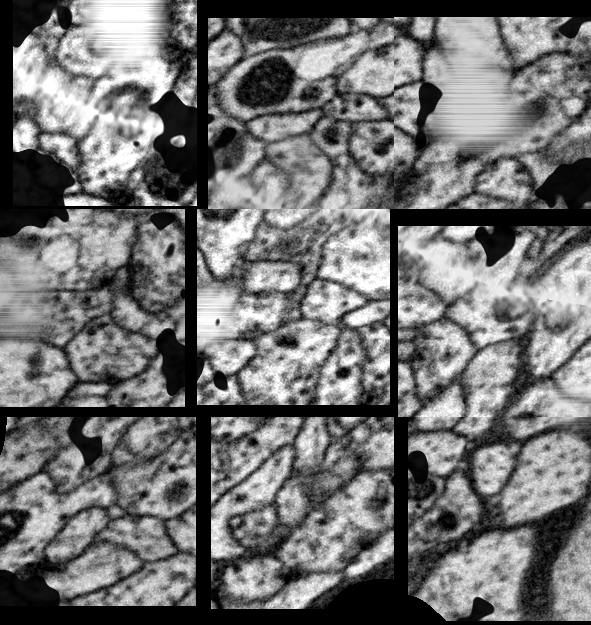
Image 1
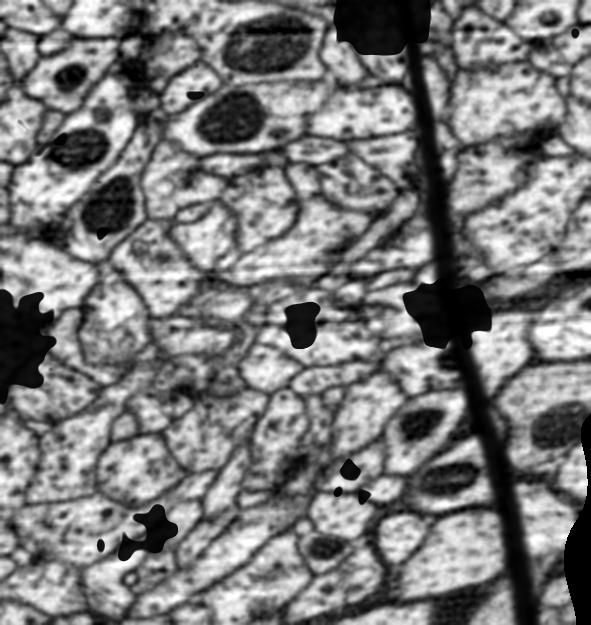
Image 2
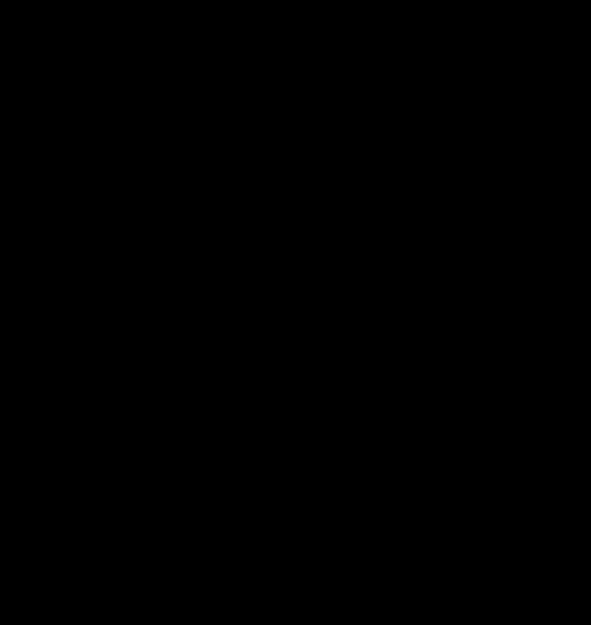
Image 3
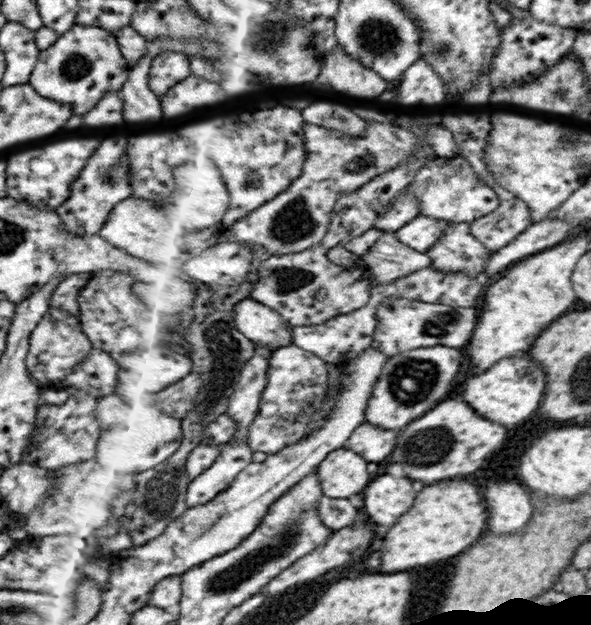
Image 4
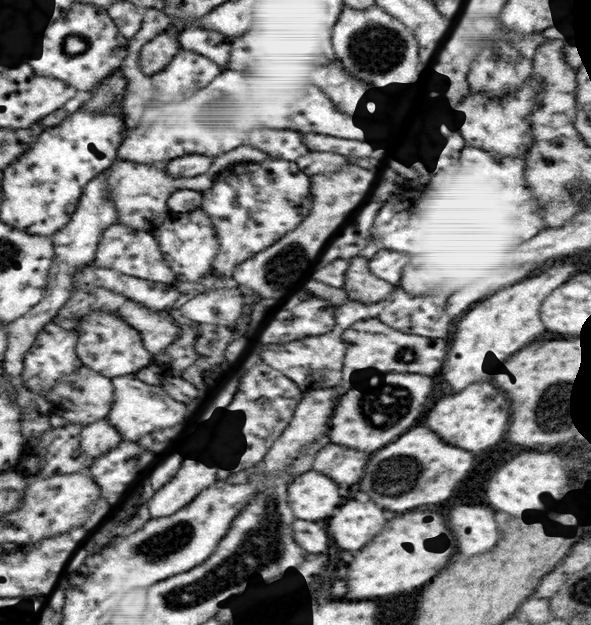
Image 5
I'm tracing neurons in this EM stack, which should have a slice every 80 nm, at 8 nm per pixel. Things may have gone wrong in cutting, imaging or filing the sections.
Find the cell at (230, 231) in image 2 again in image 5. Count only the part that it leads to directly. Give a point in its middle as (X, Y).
(189, 241)

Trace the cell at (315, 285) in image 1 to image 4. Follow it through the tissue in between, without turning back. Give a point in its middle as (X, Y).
(261, 324)

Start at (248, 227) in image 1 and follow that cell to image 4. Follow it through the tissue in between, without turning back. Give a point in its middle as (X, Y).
(139, 227)

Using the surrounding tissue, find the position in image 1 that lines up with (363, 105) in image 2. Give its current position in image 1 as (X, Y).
(383, 60)

